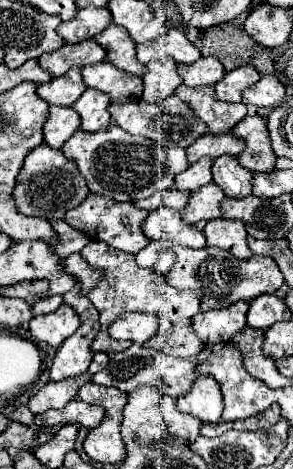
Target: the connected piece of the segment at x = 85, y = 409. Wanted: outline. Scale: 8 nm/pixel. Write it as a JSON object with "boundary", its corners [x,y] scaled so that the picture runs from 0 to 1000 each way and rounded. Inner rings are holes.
{"boundary":[[[242,853],[222,870],[208,874],[167,874],[147,883],[119,887],[119,904],[133,913],[160,908],[215,908],[215,904],[270,904],[290,913],[331,913],[358,887],[358,874],[345,866],[290,861],[276,853]]]}

